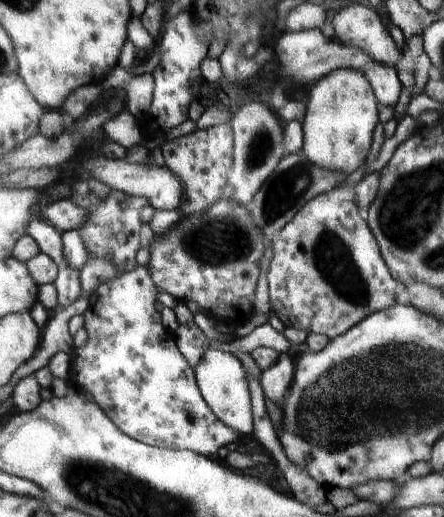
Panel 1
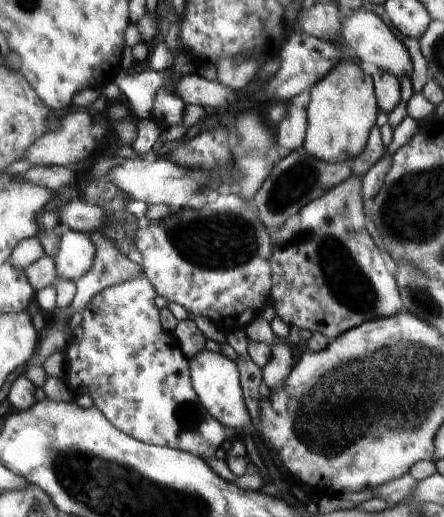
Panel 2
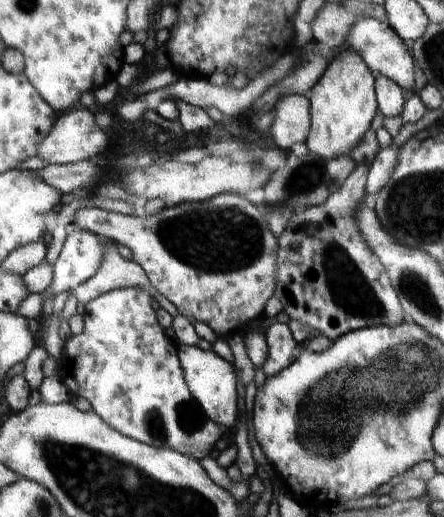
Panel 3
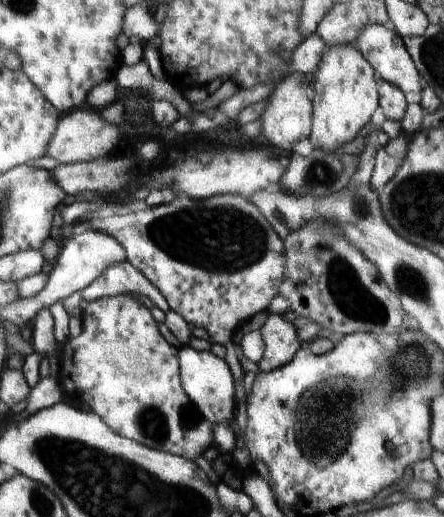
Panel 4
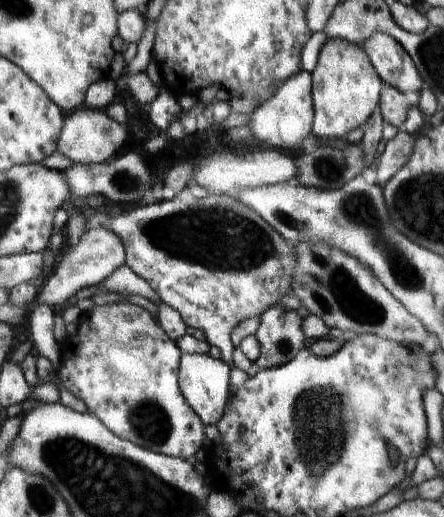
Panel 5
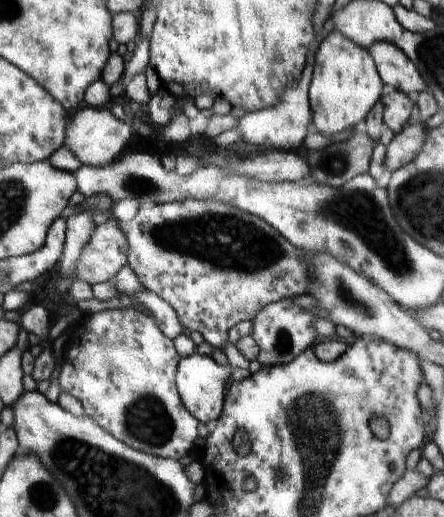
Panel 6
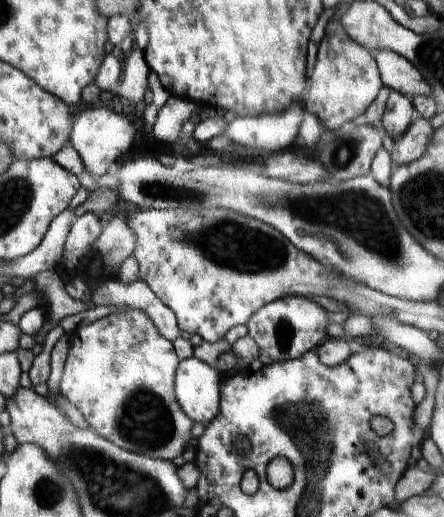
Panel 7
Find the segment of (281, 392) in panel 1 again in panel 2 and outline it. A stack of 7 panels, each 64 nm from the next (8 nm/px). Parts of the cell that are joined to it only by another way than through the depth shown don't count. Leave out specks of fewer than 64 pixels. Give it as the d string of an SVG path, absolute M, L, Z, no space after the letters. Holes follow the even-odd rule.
M274 317L270 321L270 326L272 332L276 334L276 342L278 340L280 342L271 347L272 358L270 358L268 365L262 368L262 380L264 380L264 384L268 386L269 390L278 390L286 384L286 378L288 378L290 372L293 372L296 362L292 357L292 344L286 344L286 340L289 340L289 325L280 318Z

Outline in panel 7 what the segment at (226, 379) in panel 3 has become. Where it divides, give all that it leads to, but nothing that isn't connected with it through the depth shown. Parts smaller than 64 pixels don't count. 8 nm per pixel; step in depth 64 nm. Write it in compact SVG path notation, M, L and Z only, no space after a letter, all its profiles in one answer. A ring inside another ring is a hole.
M194 355L182 360L177 372L178 404L181 404L182 410L190 420L205 427L208 426L208 422L213 422L221 408L221 391L220 372L216 368L194 358Z

